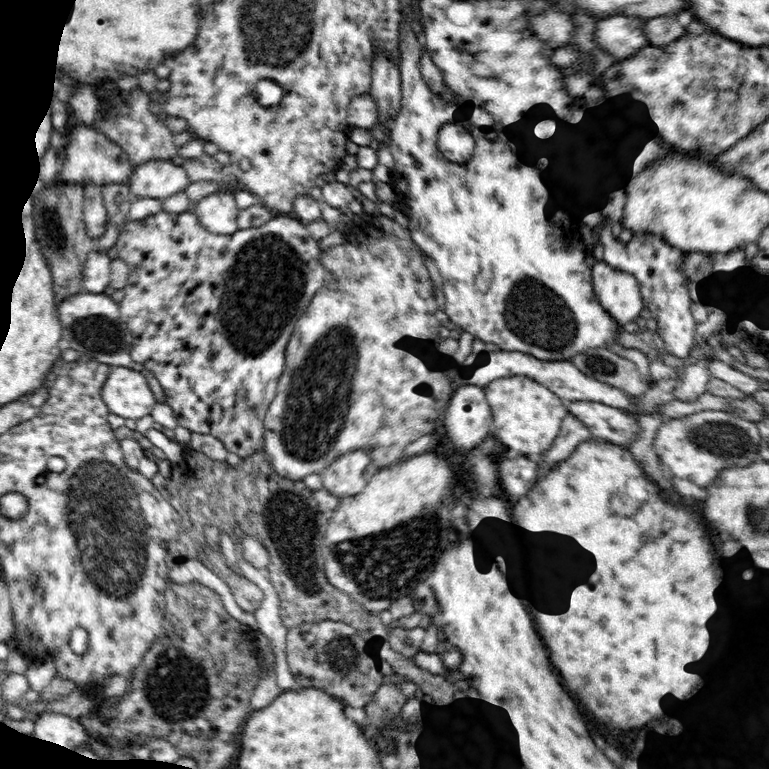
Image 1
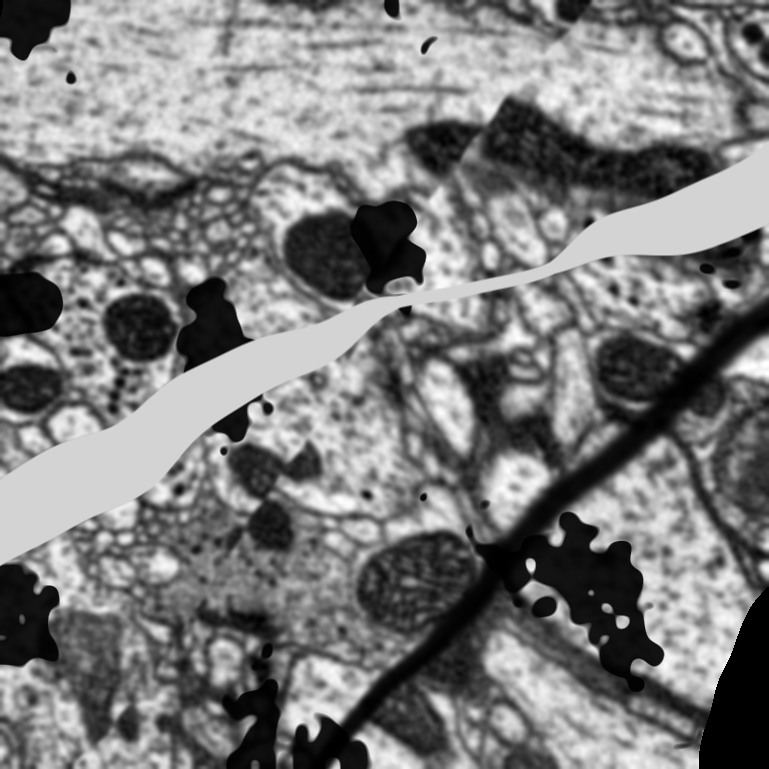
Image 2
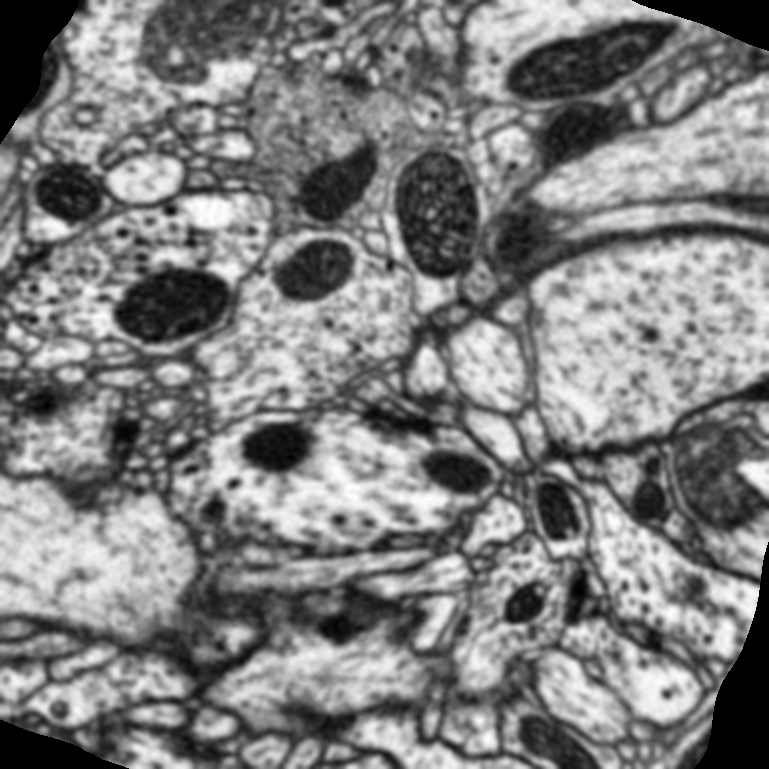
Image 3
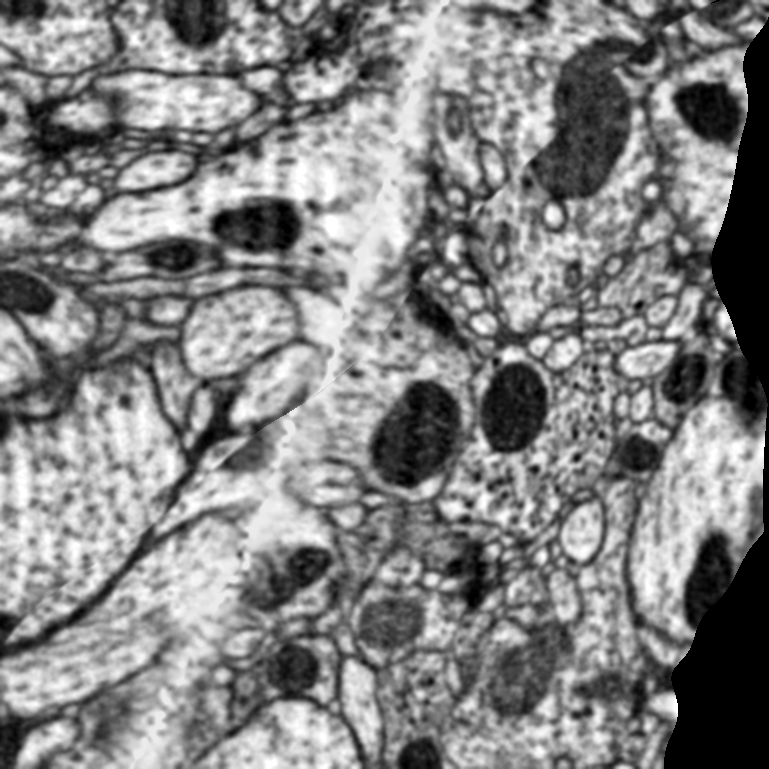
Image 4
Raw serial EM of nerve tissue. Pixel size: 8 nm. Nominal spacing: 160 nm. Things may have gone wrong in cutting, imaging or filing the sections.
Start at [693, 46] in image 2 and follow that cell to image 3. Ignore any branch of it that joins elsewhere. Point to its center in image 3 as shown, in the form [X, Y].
[523, 599]

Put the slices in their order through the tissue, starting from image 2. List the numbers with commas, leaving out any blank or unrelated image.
2, 3, 1, 4

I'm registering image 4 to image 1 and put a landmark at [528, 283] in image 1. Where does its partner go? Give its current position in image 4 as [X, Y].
[294, 195]

